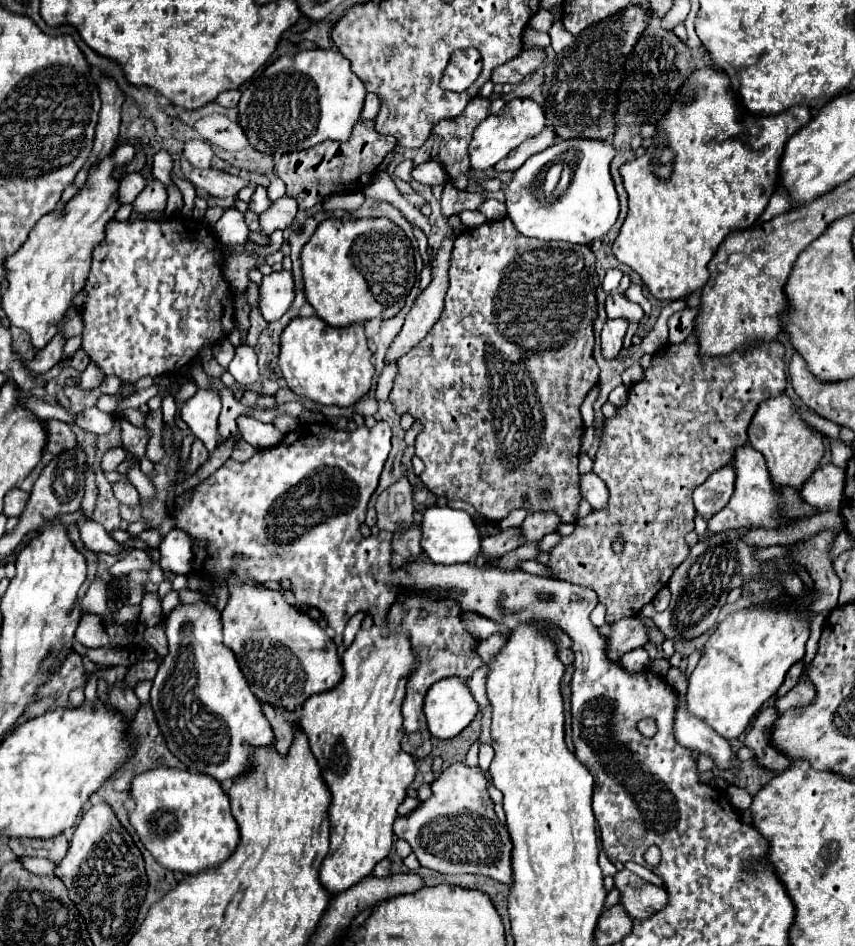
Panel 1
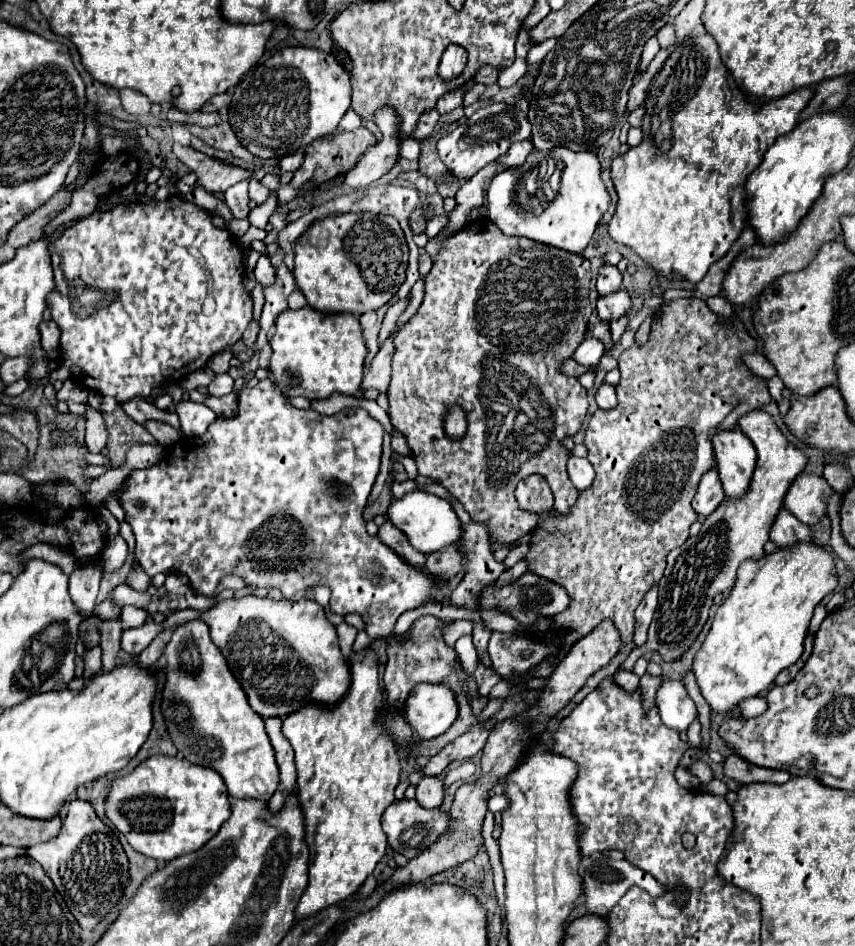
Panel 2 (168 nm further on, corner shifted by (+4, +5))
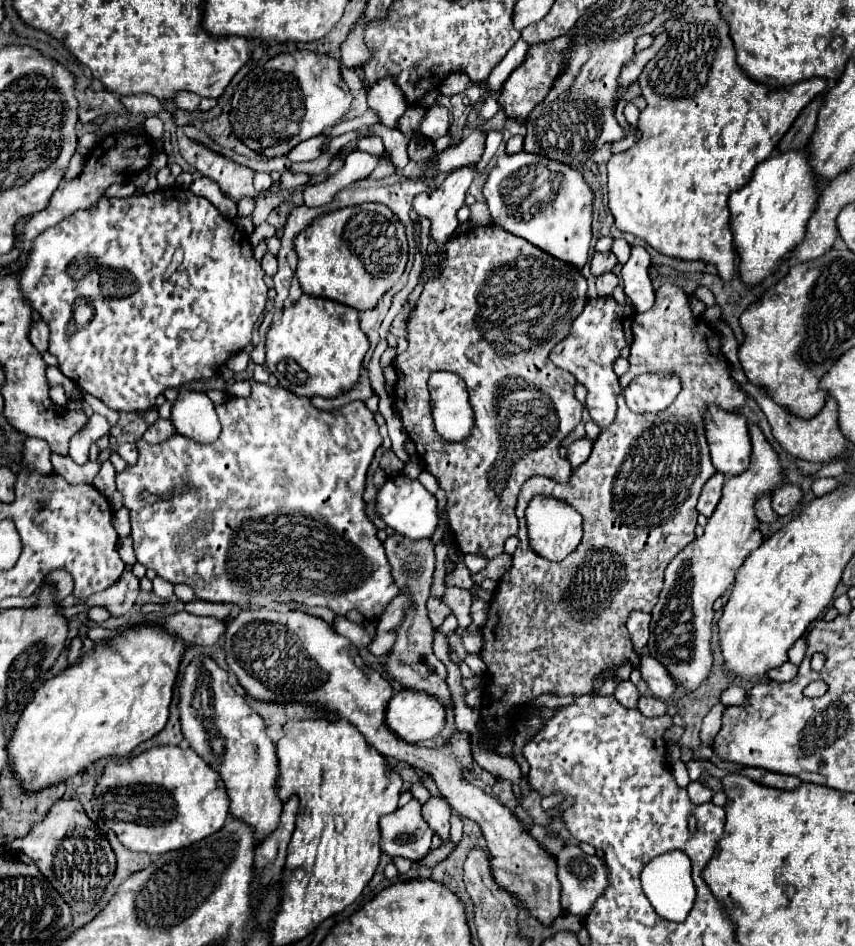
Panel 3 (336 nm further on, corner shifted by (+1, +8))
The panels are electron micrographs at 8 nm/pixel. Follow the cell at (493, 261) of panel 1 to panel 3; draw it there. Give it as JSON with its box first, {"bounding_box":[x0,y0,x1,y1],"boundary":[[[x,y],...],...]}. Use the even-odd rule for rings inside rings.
{"bounding_box":[395,225,587,559],"boundary":[[[497,225],[471,227],[449,239],[441,277],[425,283],[413,317],[409,317],[409,347],[395,359],[395,407],[401,415],[403,429],[415,443],[419,461],[437,477],[439,487],[447,493],[449,523],[455,543],[463,553],[479,553],[489,559],[503,553],[507,537],[519,531],[515,505],[519,489],[529,477],[545,475],[557,483],[567,483],[571,477],[571,465],[559,455],[559,447],[579,425],[583,403],[573,395],[575,377],[557,369],[549,359],[549,351],[569,335],[569,325],[581,315],[585,301],[587,279],[579,269],[557,261],[557,257]],[[435,371],[457,373],[467,383],[469,403],[475,411],[475,427],[461,443],[449,443],[435,431],[427,389],[427,381]]]}

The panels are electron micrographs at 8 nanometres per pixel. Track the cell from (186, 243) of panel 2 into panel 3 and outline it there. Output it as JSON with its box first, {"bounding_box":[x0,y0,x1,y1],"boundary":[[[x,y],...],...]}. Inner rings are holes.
{"bounding_box":[19,187,267,411],"boundary":[[[165,187],[165,191],[157,189],[147,195],[133,195],[133,197],[123,197],[123,199],[101,197],[101,201],[93,209],[77,211],[71,217],[63,219],[59,225],[41,233],[35,239],[29,261],[19,275],[21,275],[23,295],[31,301],[33,309],[49,323],[49,329],[51,329],[49,351],[59,359],[61,373],[73,379],[85,393],[91,393],[93,397],[101,399],[109,409],[115,409],[115,411],[149,409],[155,405],[155,399],[163,393],[163,389],[181,387],[183,383],[189,383],[195,379],[209,379],[217,375],[229,357],[243,351],[243,347],[251,343],[255,321],[261,315],[265,301],[267,301],[267,285],[263,283],[265,273],[253,257],[247,233],[243,233],[243,239],[239,241],[235,223],[231,219],[225,219],[215,209],[213,203],[209,203],[205,197],[197,197],[191,191],[183,191],[177,187]],[[81,255],[83,255],[83,277],[77,279],[75,267],[79,265]],[[81,303],[85,303],[85,321],[83,321],[83,315],[77,313]]]}

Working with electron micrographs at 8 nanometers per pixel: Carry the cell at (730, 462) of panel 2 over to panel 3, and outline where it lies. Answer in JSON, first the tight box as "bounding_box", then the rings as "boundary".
{"bounding_box":[705,409,751,475],"boundary":[[[709,409],[711,421],[705,421],[711,461],[723,475],[741,475],[751,461],[751,437],[747,419],[739,413]]]}

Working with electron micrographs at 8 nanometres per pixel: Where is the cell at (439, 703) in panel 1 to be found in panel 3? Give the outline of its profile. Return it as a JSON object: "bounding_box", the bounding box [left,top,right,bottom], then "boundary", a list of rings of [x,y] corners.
{"bounding_box":[387,689,445,743],"boundary":[[[403,689],[393,695],[387,707],[387,725],[401,739],[419,743],[435,737],[445,727],[445,707],[429,693]]]}

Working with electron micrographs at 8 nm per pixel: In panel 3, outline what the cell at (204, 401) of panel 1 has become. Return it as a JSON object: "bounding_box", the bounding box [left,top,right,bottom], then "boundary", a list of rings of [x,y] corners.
{"bounding_box":[171,391,221,443],"boundary":[[[179,391],[179,397],[173,403],[171,421],[179,435],[191,437],[199,443],[215,441],[221,431],[211,399],[205,393],[197,391]]]}

